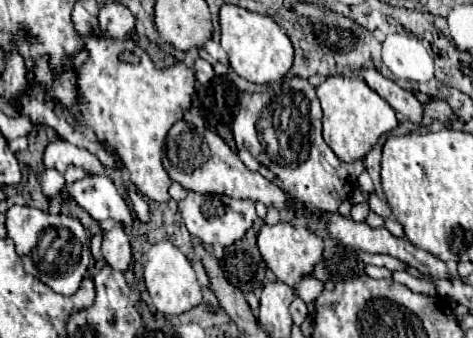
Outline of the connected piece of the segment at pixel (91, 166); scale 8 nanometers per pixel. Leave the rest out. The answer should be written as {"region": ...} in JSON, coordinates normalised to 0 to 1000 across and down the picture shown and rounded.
{"region":[[[146,420],[104,426],[99,444],[95,444],[95,462],[91,462],[91,479],[95,479],[95,497],[116,497],[129,515],[146,491],[175,497],[188,515],[209,515],[209,497],[214,497],[205,462],[197,462],[192,450],[184,450],[175,438],[163,438],[163,432],[146,426]]]}

